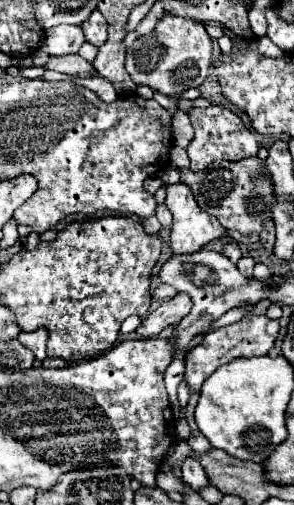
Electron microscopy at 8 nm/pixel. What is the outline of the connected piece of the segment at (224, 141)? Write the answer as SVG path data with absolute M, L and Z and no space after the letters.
M210 106L210 108L190 108L188 110L190 122L194 126L194 138L186 146L188 158L192 162L190 170L202 170L214 160L240 160L246 156L256 156L258 142L242 122L242 118L230 112L224 106Z

